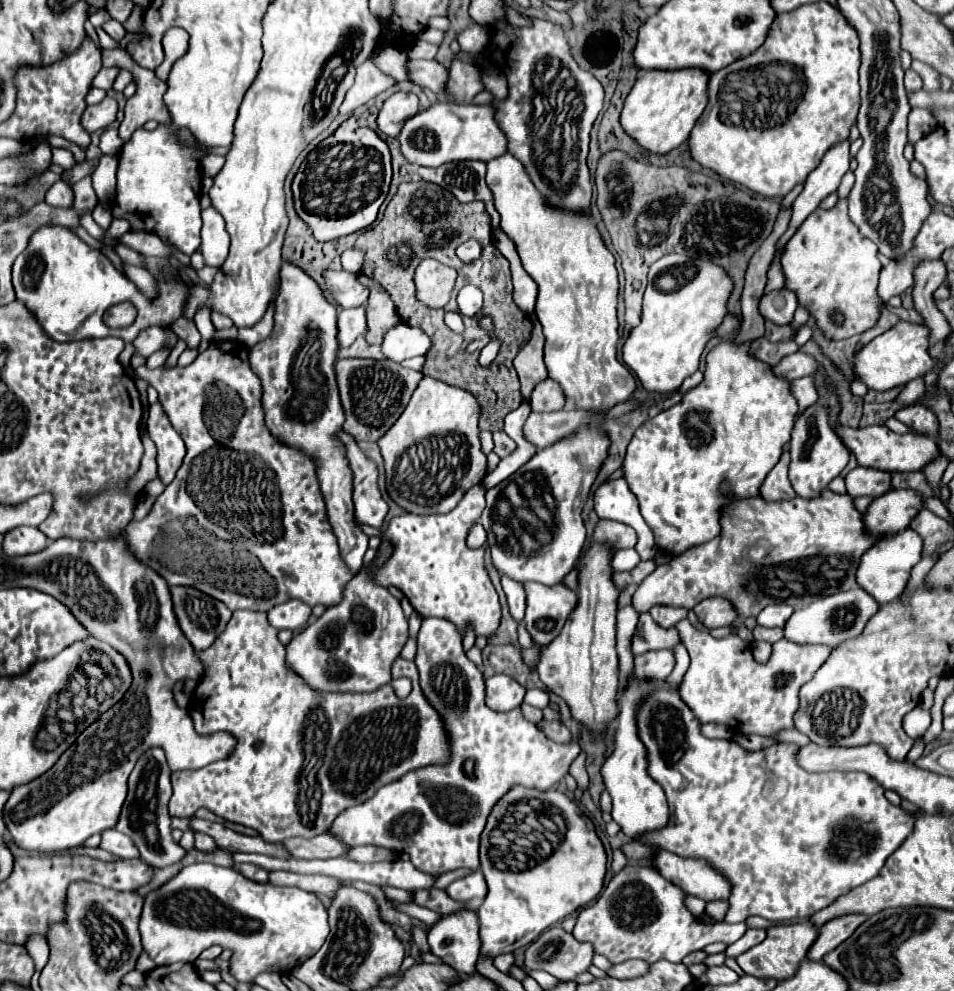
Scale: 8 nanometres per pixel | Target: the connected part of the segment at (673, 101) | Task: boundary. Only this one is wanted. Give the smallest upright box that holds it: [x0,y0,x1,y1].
[620,70,708,154]

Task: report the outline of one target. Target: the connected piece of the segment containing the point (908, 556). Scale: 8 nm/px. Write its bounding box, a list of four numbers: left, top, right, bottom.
[856,528,924,604]

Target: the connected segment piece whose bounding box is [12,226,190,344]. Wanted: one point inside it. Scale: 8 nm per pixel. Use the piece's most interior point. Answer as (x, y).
(66, 285)

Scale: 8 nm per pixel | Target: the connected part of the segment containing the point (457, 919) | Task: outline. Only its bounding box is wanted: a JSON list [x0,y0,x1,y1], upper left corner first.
[428,910,480,972]

